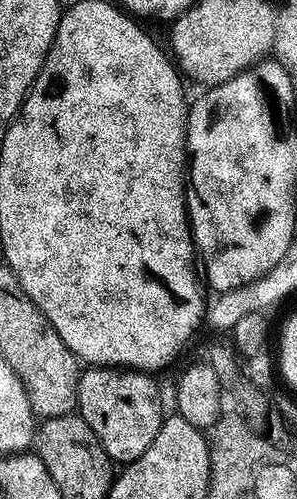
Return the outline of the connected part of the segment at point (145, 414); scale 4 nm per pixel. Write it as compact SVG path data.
M89 366L82 371L77 382L76 411L85 419L87 426L95 430L110 460L134 460L143 454L143 450L147 450L147 446L151 446L151 442L155 442L163 413L161 392L153 379L150 373L120 366Z

